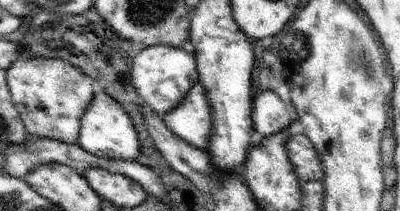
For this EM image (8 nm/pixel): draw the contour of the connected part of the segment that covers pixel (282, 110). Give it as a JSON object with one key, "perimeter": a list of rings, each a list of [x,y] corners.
{"perimeter":[[[263,91],[252,101],[252,121],[256,132],[263,136],[280,133],[296,121],[291,103],[287,105],[274,91]]]}

